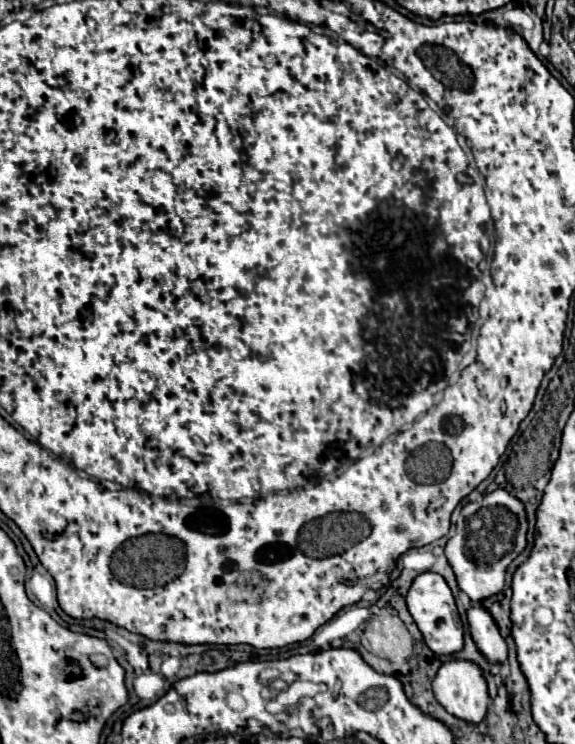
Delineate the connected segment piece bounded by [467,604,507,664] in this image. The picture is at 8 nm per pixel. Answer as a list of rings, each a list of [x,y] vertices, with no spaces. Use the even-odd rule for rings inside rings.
[[[477,604],[467,612],[467,620],[469,620],[469,630],[473,636],[473,642],[477,644],[479,652],[491,664],[505,662],[507,660],[507,644],[505,644],[503,636],[499,634],[497,624],[491,618],[491,614]]]

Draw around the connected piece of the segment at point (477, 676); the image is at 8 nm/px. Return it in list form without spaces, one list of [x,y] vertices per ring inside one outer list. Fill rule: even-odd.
[[[451,660],[451,662],[445,662],[435,680],[433,680],[433,692],[435,692],[435,698],[437,702],[455,718],[459,720],[465,720],[465,722],[471,722],[471,724],[479,724],[485,714],[487,714],[487,708],[489,708],[489,694],[487,694],[487,682],[481,674],[481,668],[473,662],[467,662],[467,660]]]

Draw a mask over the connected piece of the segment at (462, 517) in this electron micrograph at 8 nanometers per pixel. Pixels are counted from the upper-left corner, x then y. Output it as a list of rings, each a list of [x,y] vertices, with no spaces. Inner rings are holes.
[[[495,490],[481,502],[469,502],[461,508],[457,518],[457,532],[445,546],[449,566],[457,576],[457,586],[471,602],[481,602],[503,590],[505,570],[517,554],[527,546],[527,516],[525,506],[507,490]]]

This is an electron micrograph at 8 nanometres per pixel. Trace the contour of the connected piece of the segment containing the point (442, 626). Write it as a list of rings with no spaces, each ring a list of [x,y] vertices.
[[[435,572],[419,574],[409,588],[407,608],[409,608],[417,628],[421,630],[423,640],[429,646],[429,650],[433,650],[435,654],[455,654],[463,648],[463,624],[461,624],[451,588],[443,580],[443,576],[439,576]]]

